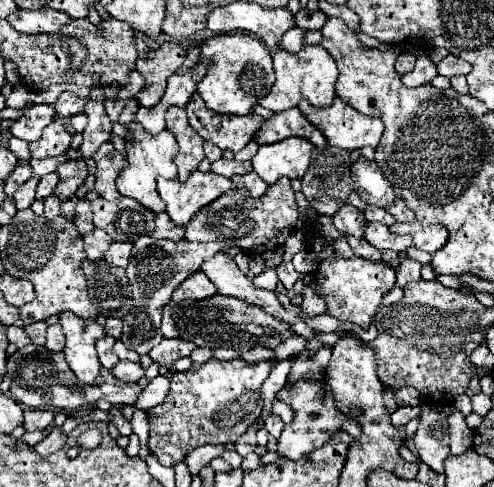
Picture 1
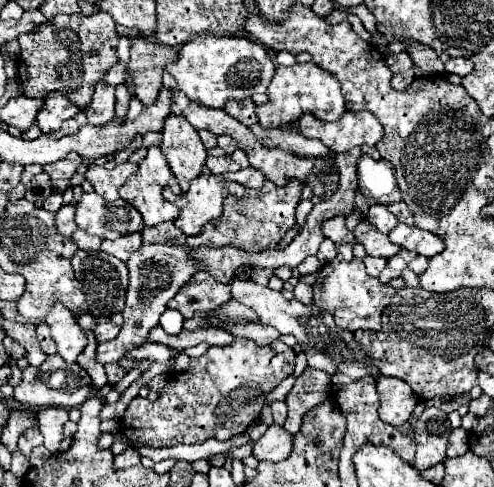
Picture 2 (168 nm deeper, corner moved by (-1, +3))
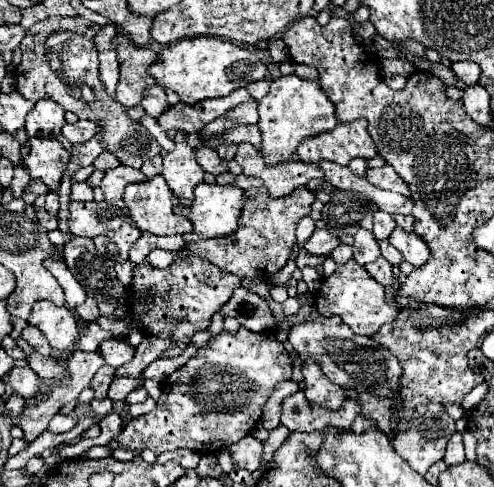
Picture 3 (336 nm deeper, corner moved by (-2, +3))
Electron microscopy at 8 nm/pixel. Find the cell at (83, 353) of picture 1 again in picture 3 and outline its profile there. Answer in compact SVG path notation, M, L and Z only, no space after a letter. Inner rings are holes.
M36 301L28 323L38 327L54 349L74 351L80 333L76 319L68 307L58 307L52 301Z

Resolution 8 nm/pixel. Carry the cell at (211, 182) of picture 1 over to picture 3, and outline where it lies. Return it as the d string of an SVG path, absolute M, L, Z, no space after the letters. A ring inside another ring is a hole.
M202 183L194 189L194 203L188 219L194 225L192 233L184 235L186 243L212 237L228 237L238 229L244 191L234 185Z

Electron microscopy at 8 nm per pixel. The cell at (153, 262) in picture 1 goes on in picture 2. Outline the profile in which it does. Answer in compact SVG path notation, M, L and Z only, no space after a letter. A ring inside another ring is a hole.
M353 147L345 153L337 155L337 167L339 167L339 187L335 191L335 195L325 201L325 203L317 203L311 213L307 215L307 223L303 227L303 231L299 231L295 235L295 239L283 249L263 249L259 253L255 251L247 251L241 247L181 247L181 245L163 245L163 243L151 243L151 245L141 245L127 261L127 269L129 269L129 289L127 289L127 301L125 301L125 309L123 309L123 327L119 331L119 335L113 341L105 341L99 343L97 347L97 361L99 363L117 363L121 357L125 357L131 349L141 347L147 341L147 335L153 327L157 327L161 313L167 309L167 301L175 297L175 293L197 273L197 271L205 271L211 277L215 277L219 283L229 283L235 277L237 267L247 265L253 269L275 269L275 267L291 267L295 269L305 257L315 255L321 241L325 239L323 235L323 221L335 217L335 215L349 215L351 205L353 205L353 197L355 197L355 189L357 189L357 171L355 171L355 163L361 157L361 149Z

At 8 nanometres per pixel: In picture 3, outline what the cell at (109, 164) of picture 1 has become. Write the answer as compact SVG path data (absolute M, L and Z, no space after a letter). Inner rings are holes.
M116 167L116 169L110 169L106 171L104 179L100 181L100 189L104 193L104 199L114 205L114 207L124 207L124 189L126 185L130 183L142 183L146 181L146 175L142 171L136 171L136 169L130 169L130 167Z

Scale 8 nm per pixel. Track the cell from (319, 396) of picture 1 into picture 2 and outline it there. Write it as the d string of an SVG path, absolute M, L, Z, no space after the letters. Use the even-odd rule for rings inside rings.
M273 425L265 431L265 435L255 441L253 455L259 459L269 461L283 461L293 451L293 435L281 429L279 425Z

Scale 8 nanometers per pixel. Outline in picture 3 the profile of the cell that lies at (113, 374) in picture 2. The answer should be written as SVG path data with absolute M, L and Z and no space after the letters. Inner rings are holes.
M102 365L98 369L98 373L92 377L90 381L90 389L94 391L94 399L104 399L106 393L108 393L108 387L112 383L112 375L114 375L114 369L110 369L108 365Z

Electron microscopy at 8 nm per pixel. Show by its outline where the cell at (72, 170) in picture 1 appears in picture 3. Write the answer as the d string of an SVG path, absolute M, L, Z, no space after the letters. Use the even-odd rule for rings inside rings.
M32 137L26 145L30 151L22 159L22 165L28 169L32 179L40 179L50 191L56 191L68 163L68 151L56 139Z

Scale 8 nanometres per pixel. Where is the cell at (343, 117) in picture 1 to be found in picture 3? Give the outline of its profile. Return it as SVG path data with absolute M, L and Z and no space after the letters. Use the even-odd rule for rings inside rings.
M356 119L346 125L336 125L330 133L320 133L310 141L302 141L298 147L298 159L302 163L334 161L338 165L348 165L354 157L374 157L376 147L366 125L366 119Z

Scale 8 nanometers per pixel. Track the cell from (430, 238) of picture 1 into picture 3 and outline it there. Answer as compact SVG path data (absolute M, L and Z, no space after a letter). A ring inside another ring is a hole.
M396 227L392 231L392 235L388 237L388 241L402 253L404 261L410 263L410 265L414 265L414 267L424 265L426 259L428 259L428 255L430 255L428 245L424 245L424 241L416 233L406 233L400 227Z

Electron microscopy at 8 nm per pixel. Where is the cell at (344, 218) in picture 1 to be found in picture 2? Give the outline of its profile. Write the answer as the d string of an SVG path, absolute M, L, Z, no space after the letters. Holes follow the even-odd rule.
M337 215L329 221L325 221L323 225L323 233L327 239L331 239L333 243L355 243L355 235L345 227L345 215Z

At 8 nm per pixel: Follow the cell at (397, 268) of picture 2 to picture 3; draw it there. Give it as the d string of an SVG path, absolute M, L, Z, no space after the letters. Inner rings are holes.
M380 241L378 245L380 245L380 251L382 251L382 257L384 257L388 263L392 263L392 265L400 265L400 263L402 263L402 255L400 255L388 241Z

